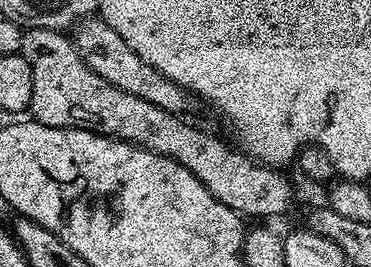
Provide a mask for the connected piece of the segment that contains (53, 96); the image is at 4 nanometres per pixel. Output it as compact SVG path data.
M31 27L23 34L21 55L28 61L28 65L32 65L32 101L30 102L29 114L35 120L49 127L79 127L85 131L94 131L97 135L109 135L111 139L122 139L126 143L134 143L137 147L148 149L157 155L163 155L169 159L175 159L180 165L184 165L190 170L196 178L207 187L212 193L212 197L216 197L216 201L220 201L224 205L228 205L233 211L238 212L243 217L249 215L282 215L294 203L294 187L288 180L282 176L281 170L268 167L265 163L260 163L256 159L251 159L245 151L239 149L237 146L225 143L222 139L217 139L210 131L197 131L189 122L189 118L181 115L173 115L164 109L160 109L160 105L152 105L152 101L144 101L144 97L135 97L132 93L124 93L124 89L116 89L116 85L112 85L108 81L104 81L104 77L100 77L100 73L92 73L92 69L88 69L88 65L84 65L84 61L80 57L78 48L74 46L69 38L65 39L65 34L62 31L50 31L47 27Z

